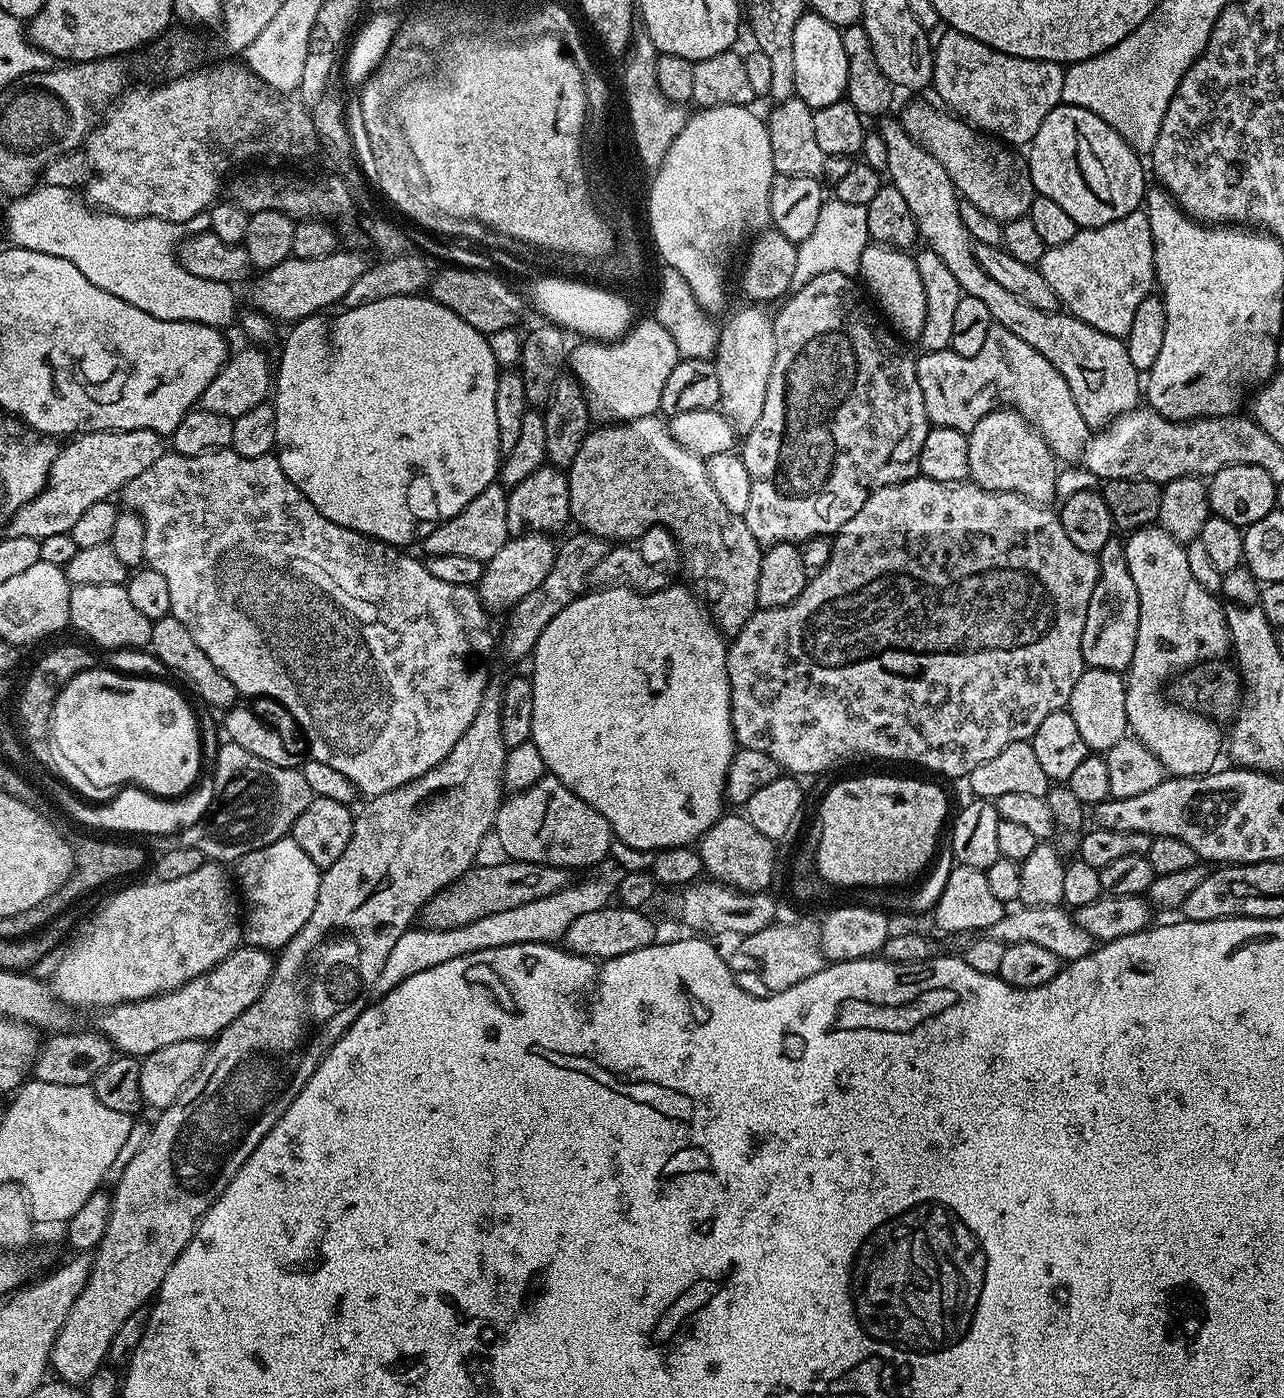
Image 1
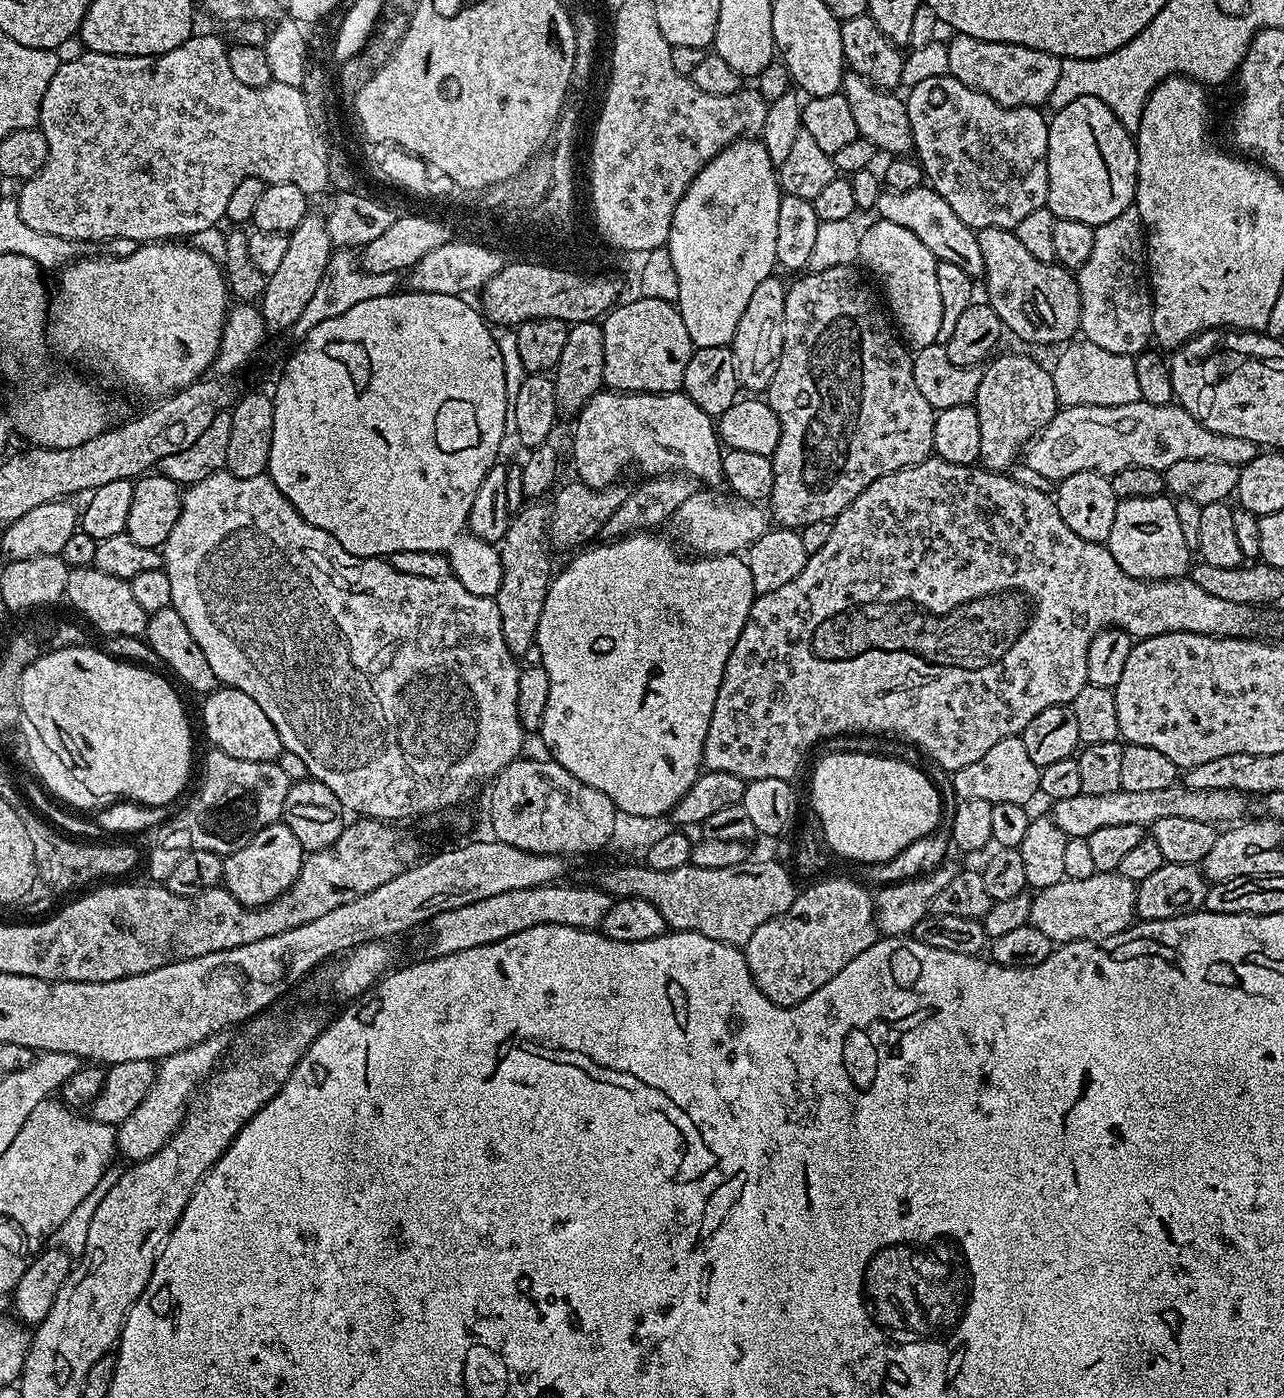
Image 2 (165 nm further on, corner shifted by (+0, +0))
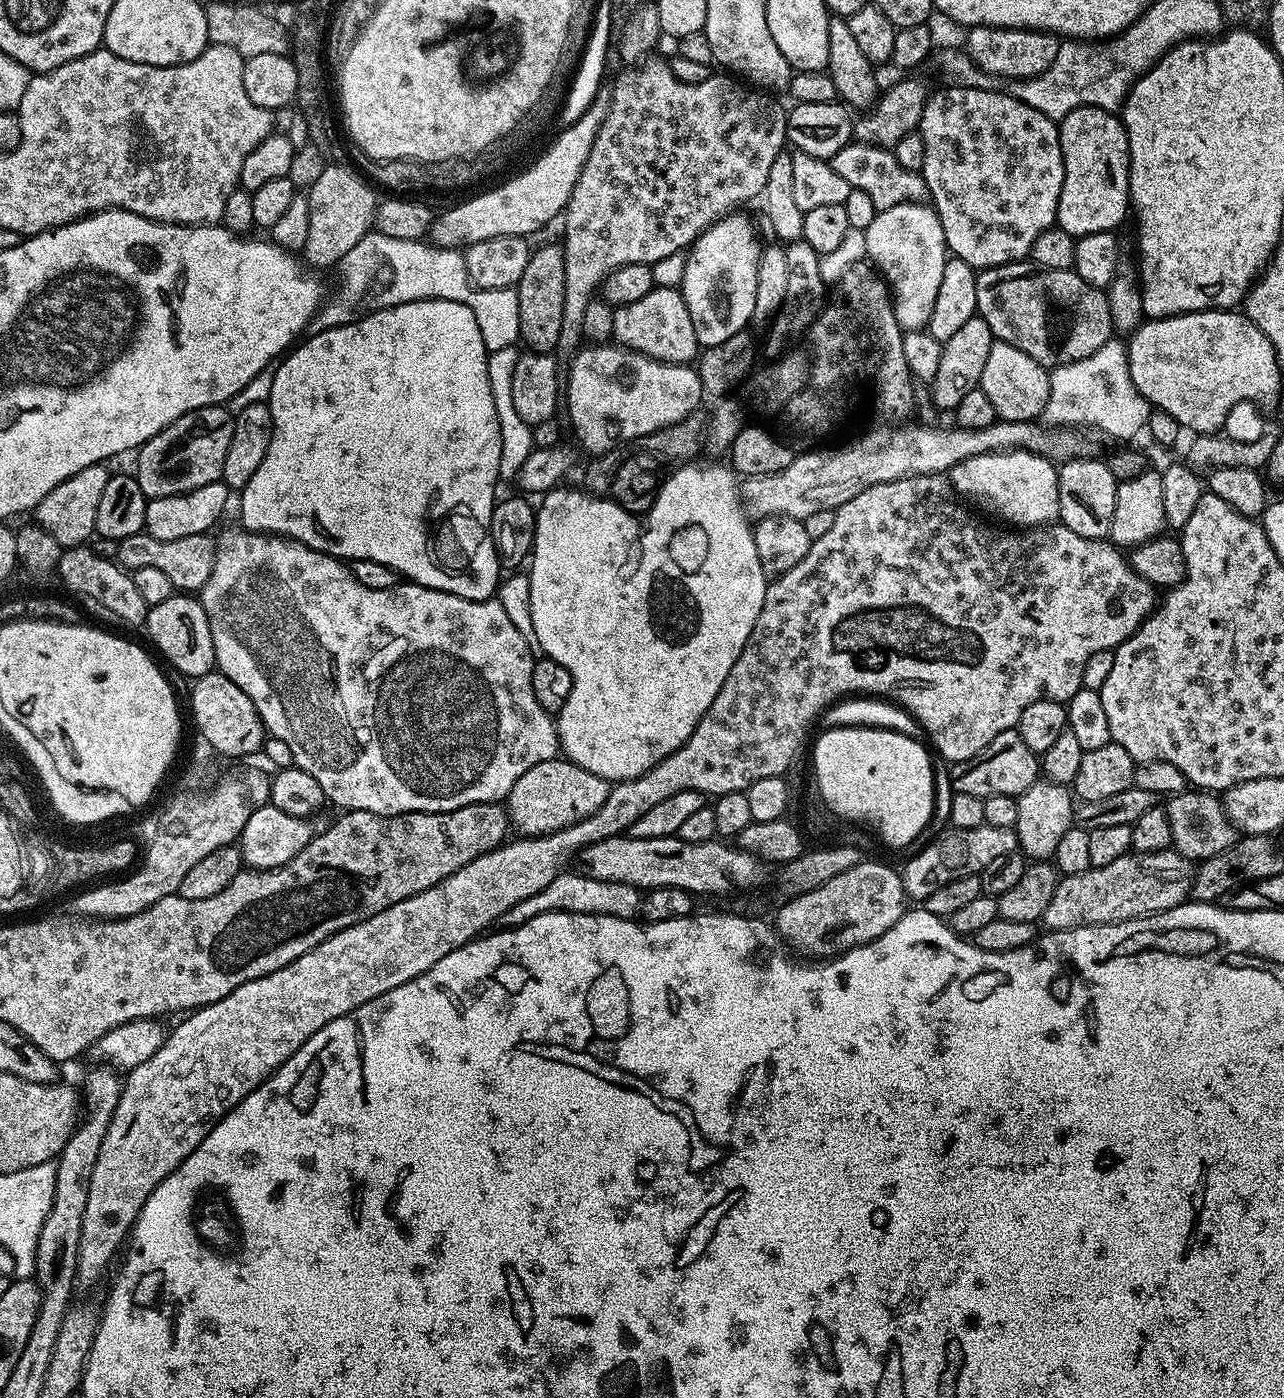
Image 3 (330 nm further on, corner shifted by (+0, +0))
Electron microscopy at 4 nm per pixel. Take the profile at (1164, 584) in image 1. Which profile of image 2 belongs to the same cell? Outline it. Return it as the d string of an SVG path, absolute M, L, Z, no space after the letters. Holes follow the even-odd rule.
M1168 494L1119 501L1106 547L1121 570L1139 580L1178 580L1194 563L1193 549L1186 546L1186 537L1178 523L1176 500Z

